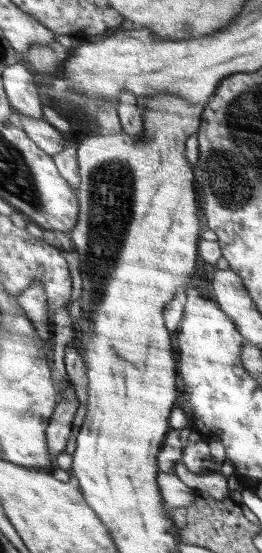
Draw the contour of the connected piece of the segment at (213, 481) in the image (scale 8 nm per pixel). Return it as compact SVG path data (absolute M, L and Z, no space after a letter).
M174 462L172 470L187 486L199 491L208 492L215 500L231 498L231 491L227 488L227 480L219 471L208 472L207 474L193 474L181 462Z

